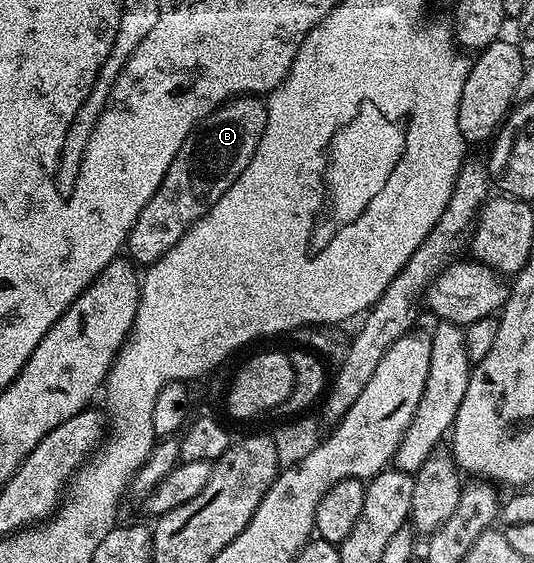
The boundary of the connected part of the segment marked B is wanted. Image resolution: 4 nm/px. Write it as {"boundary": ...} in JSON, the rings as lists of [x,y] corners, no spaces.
{"boundary":[[[245,93],[215,107],[196,124],[186,141],[182,141],[182,149],[178,149],[174,161],[170,161],[162,185],[158,185],[154,197],[146,201],[146,209],[138,213],[138,221],[134,221],[130,229],[126,255],[133,264],[157,263],[215,205],[218,197],[238,181],[242,169],[250,165],[250,157],[254,157],[258,149],[267,116],[265,100]]]}

